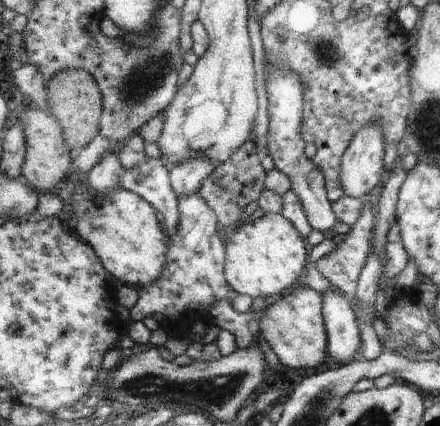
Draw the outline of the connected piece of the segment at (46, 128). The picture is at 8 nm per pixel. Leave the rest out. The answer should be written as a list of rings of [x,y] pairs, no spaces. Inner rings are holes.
[[[41,108],[29,110],[23,118],[23,124],[27,127],[28,150],[22,175],[26,178],[27,184],[39,193],[54,192],[57,183],[61,182],[74,166],[74,158],[71,158],[71,149],[67,146],[63,127],[55,115]]]

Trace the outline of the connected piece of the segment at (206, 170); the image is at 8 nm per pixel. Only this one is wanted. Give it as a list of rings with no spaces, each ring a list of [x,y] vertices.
[[[195,158],[181,162],[179,166],[170,169],[171,184],[178,198],[185,198],[197,194],[205,182],[216,169],[213,160],[209,158]]]

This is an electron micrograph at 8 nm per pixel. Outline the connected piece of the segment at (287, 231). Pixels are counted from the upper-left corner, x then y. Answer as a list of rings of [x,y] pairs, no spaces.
[[[265,213],[262,217],[255,218],[253,221],[249,221],[245,218],[243,218],[239,224],[237,225],[234,232],[229,236],[227,239],[226,245],[226,277],[227,280],[230,282],[230,286],[233,290],[235,290],[237,293],[241,294],[248,294],[252,298],[269,298],[269,296],[277,295],[283,295],[285,292],[289,292],[291,289],[294,289],[299,284],[302,284],[303,282],[303,275],[306,272],[306,269],[308,267],[309,263],[309,245],[307,239],[305,239],[301,232],[299,232],[298,227],[295,226],[293,222],[285,214],[281,213]]]

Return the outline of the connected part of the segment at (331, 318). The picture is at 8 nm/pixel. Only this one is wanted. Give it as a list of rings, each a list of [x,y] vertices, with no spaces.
[[[339,290],[323,293],[323,316],[325,316],[328,354],[341,365],[355,358],[361,350],[361,328],[353,312],[349,298]]]

